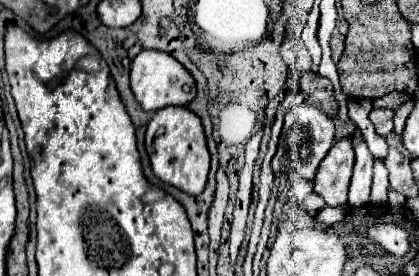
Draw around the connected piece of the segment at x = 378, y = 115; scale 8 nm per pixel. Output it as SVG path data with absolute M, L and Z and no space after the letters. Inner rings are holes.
M372 108L372 112L370 112L370 122L374 124L374 128L380 136L386 136L392 132L392 128L394 128L392 118L394 118L394 110L390 110L390 108Z

